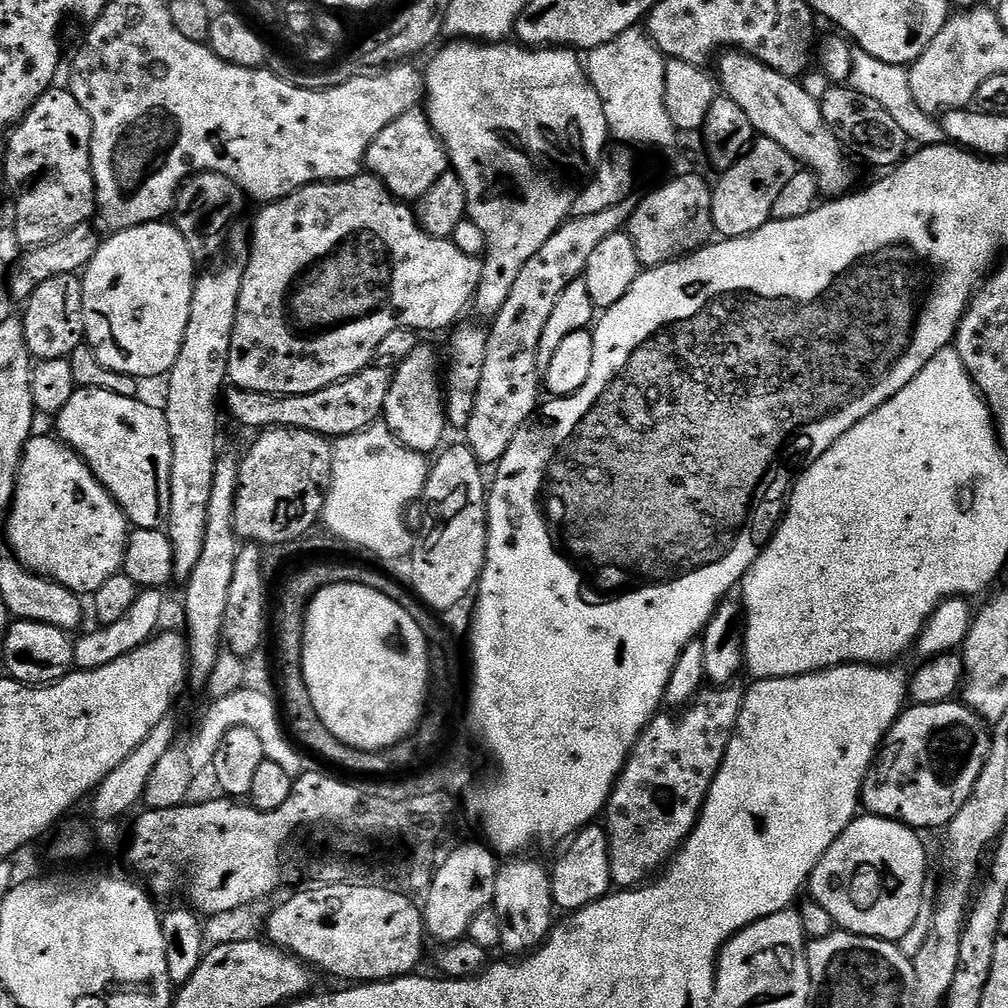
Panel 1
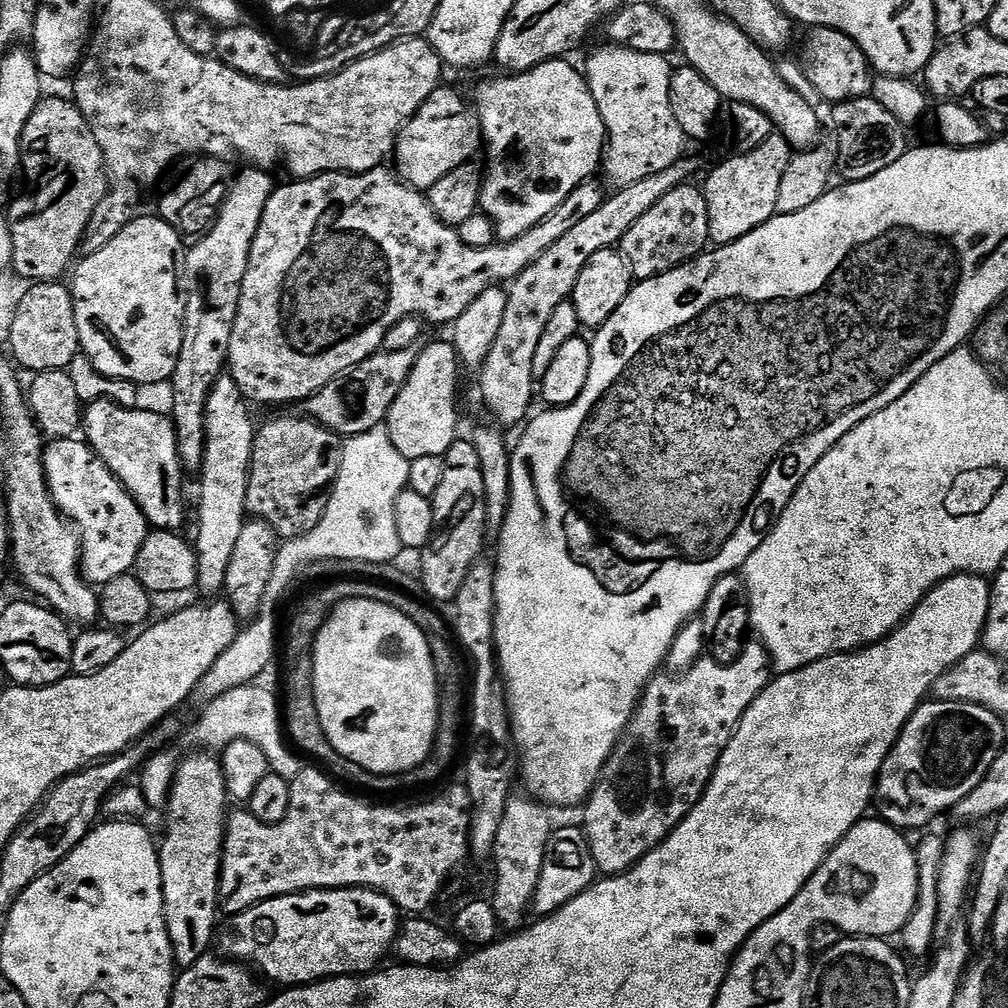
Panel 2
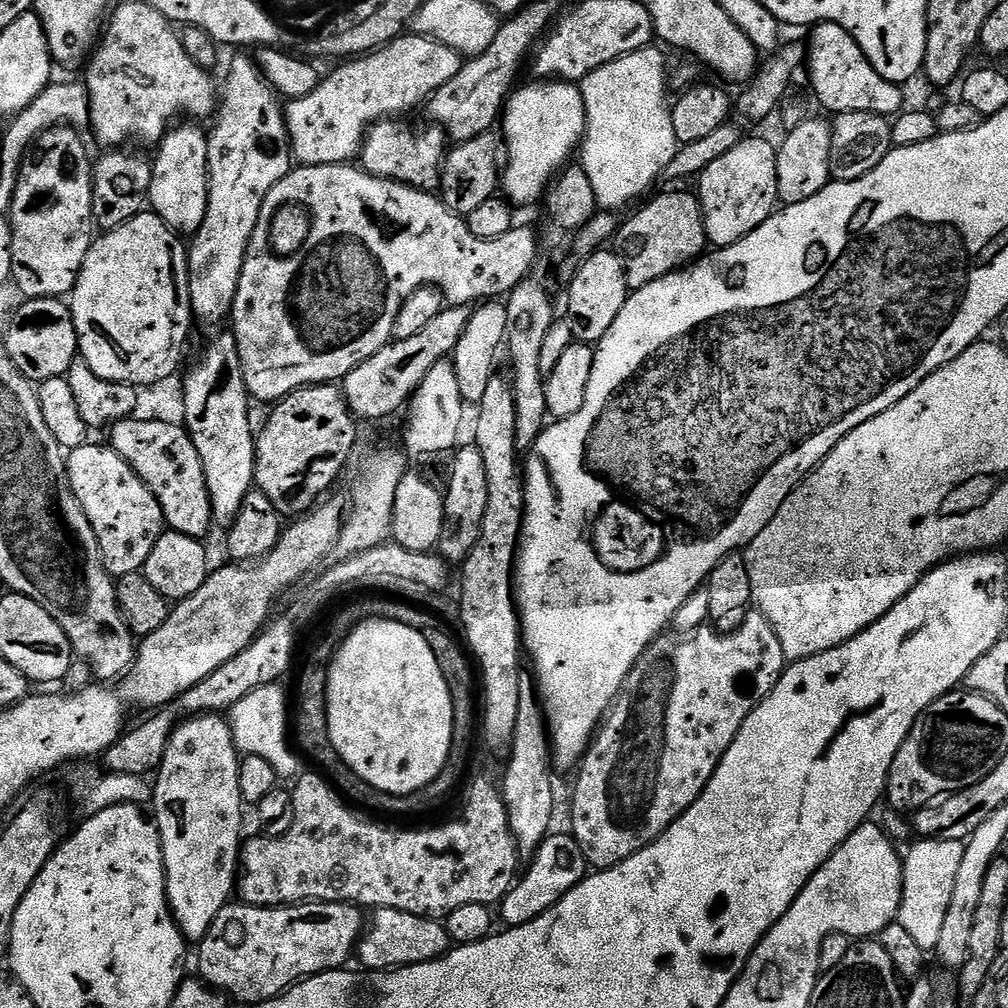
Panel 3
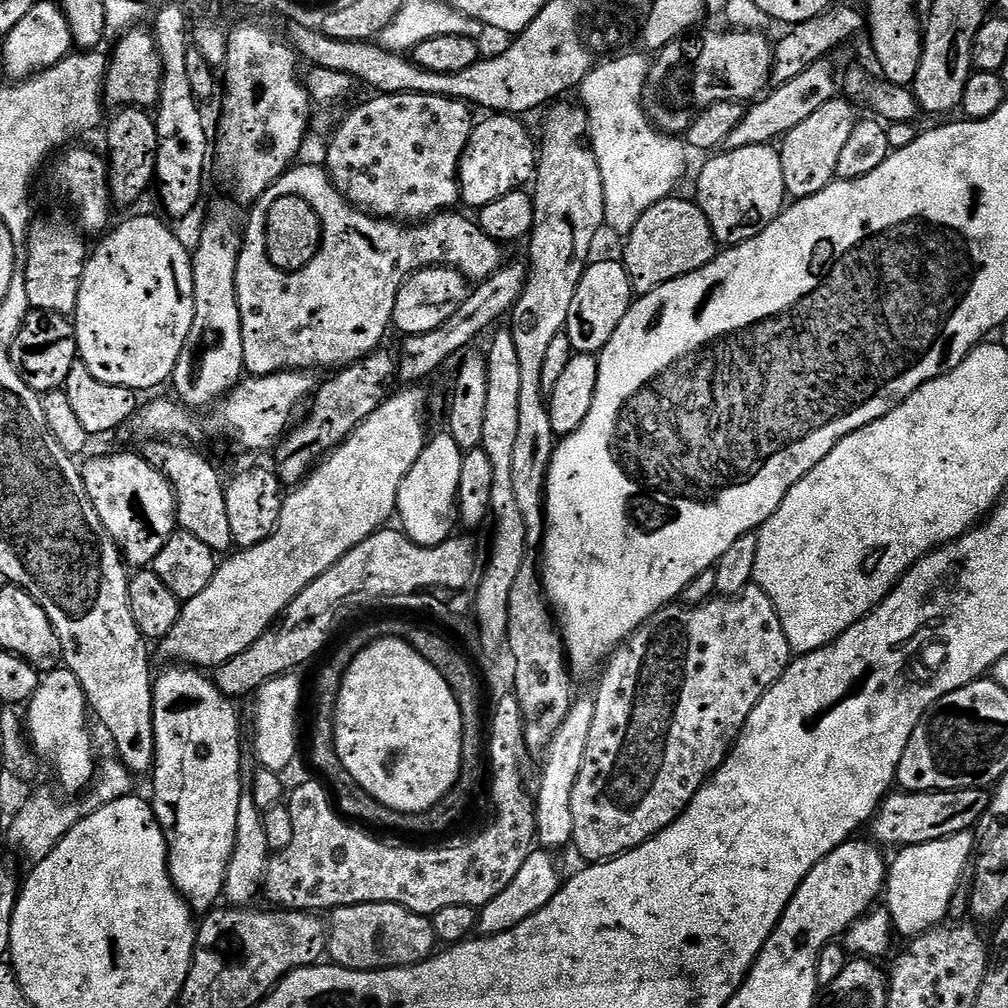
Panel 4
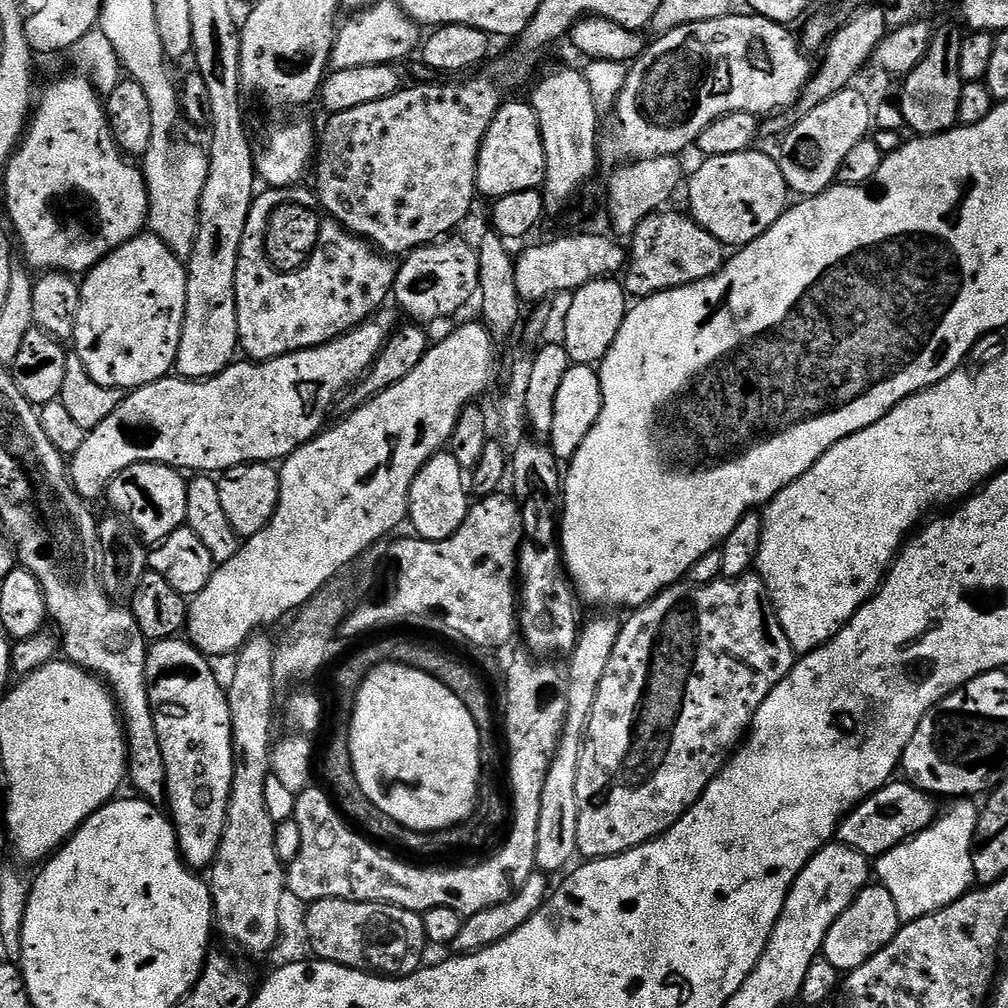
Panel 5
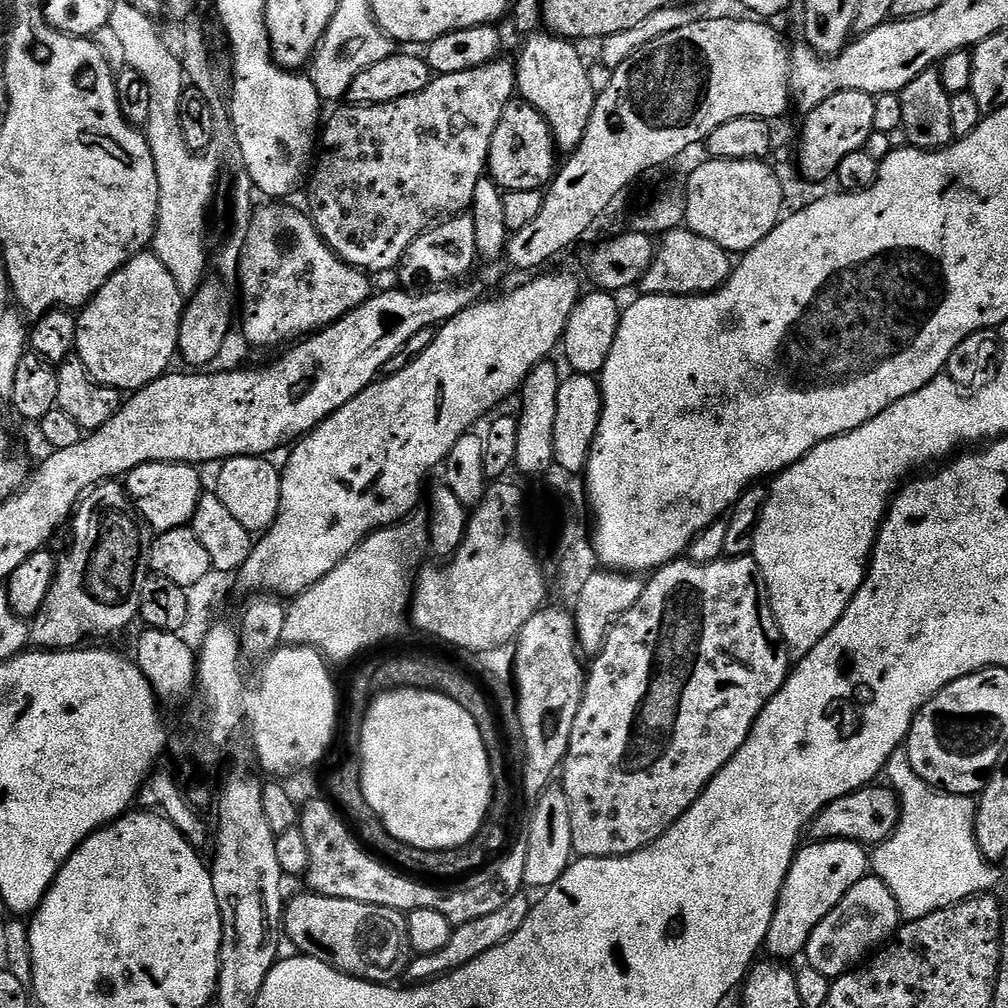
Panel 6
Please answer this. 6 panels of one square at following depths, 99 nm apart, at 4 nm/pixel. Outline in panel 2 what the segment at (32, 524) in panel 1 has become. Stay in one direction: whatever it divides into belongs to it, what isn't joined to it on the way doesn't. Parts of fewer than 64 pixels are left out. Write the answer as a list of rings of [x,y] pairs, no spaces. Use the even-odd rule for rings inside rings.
[[[83,439],[52,440],[45,447],[44,461],[52,501],[80,533],[81,576],[93,586],[102,586],[114,578],[129,575],[136,567],[138,550],[150,531],[136,499]]]

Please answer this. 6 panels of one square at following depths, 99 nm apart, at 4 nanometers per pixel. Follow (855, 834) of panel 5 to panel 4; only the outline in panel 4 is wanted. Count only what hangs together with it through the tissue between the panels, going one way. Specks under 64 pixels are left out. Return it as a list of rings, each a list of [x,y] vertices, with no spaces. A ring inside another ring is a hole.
[[[963,788],[957,792],[892,790],[880,803],[876,815],[870,821],[871,839],[880,846],[896,844],[897,849],[938,842],[938,838],[950,838],[959,832],[972,832],[989,808],[990,796],[983,788]]]

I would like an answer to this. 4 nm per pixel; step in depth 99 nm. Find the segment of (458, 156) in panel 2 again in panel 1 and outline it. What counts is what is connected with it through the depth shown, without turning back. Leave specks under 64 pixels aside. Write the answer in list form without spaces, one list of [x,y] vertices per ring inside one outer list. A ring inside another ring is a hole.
[[[417,106],[406,110],[368,148],[366,168],[369,173],[383,178],[384,187],[401,202],[416,202],[421,196],[442,178],[442,174],[449,171],[449,152],[444,141],[437,135],[429,119],[427,111]]]

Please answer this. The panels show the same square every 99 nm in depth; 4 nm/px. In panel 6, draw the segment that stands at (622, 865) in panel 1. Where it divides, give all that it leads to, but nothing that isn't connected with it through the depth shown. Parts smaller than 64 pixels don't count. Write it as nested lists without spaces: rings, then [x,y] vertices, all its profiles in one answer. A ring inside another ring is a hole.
[[[730,556],[710,562],[695,564],[687,558],[677,558],[663,568],[651,573],[650,579],[642,590],[642,598],[620,616],[620,621],[610,630],[604,648],[595,653],[593,662],[586,672],[584,697],[578,710],[578,718],[574,718],[574,730],[570,734],[570,746],[564,756],[562,789],[569,800],[570,822],[572,823],[572,851],[577,857],[582,856],[629,856],[643,848],[649,848],[704,792],[709,784],[742,750],[746,738],[752,733],[752,727],[760,712],[776,697],[781,686],[788,681],[790,657],[788,644],[782,638],[782,630],[778,630],[778,622],[772,613],[768,601],[768,587],[762,578],[762,570],[756,557]]]

